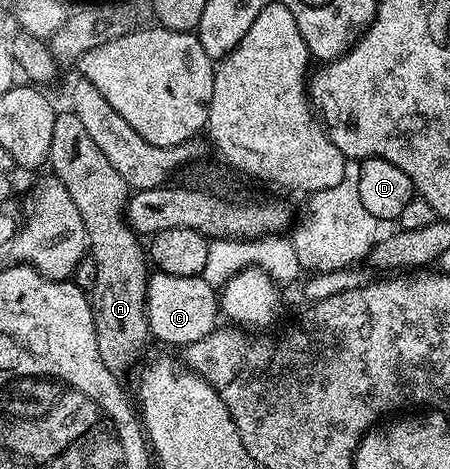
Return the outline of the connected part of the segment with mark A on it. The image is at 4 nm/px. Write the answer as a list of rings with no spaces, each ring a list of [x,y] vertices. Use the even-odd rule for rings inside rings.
[[[72,110],[59,111],[54,117],[48,168],[54,171],[51,173],[68,190],[68,194],[72,194],[72,202],[76,202],[76,210],[80,210],[82,215],[82,221],[86,227],[88,254],[96,262],[92,307],[96,326],[96,342],[100,346],[100,358],[104,358],[104,366],[108,366],[111,372],[122,374],[125,368],[132,367],[133,369],[143,359],[141,356],[146,352],[146,343],[151,343],[152,340],[146,317],[148,252],[138,233],[133,232],[130,225],[127,224],[125,217],[126,202],[132,195],[132,189],[107,158],[104,158],[103,151],[92,142],[91,135],[84,130],[83,123]]]

